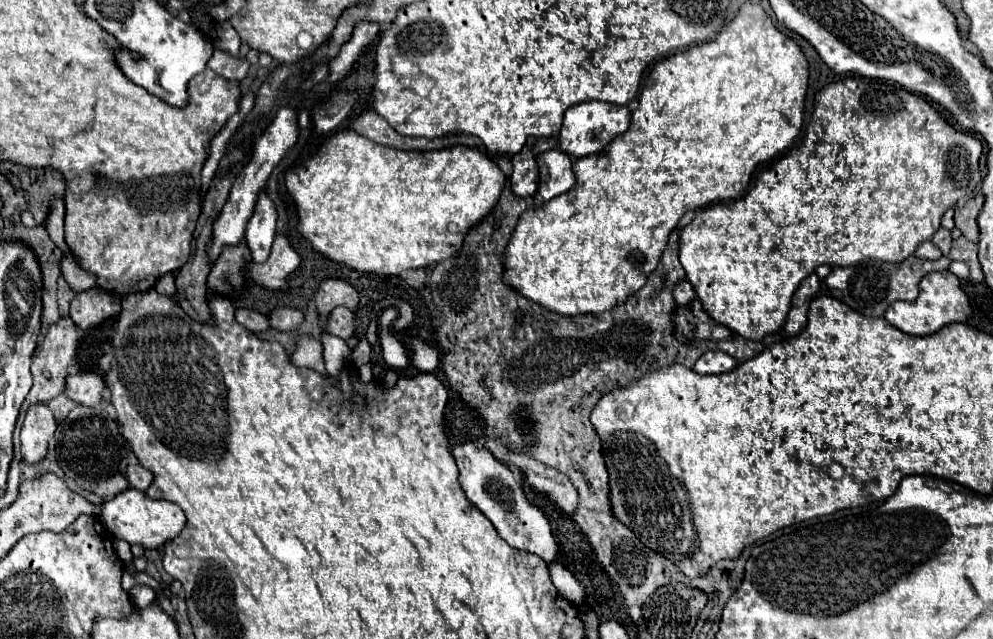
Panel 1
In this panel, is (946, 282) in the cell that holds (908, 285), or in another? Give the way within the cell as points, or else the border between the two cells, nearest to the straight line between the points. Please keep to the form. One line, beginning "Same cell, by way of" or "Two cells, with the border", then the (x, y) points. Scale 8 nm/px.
Two cells, with the border (884, 316), (890, 305), (893, 305), (896, 301), (914, 301), (916, 299), (919, 295), (919, 284), (922, 277), (931, 272), (946, 270)

